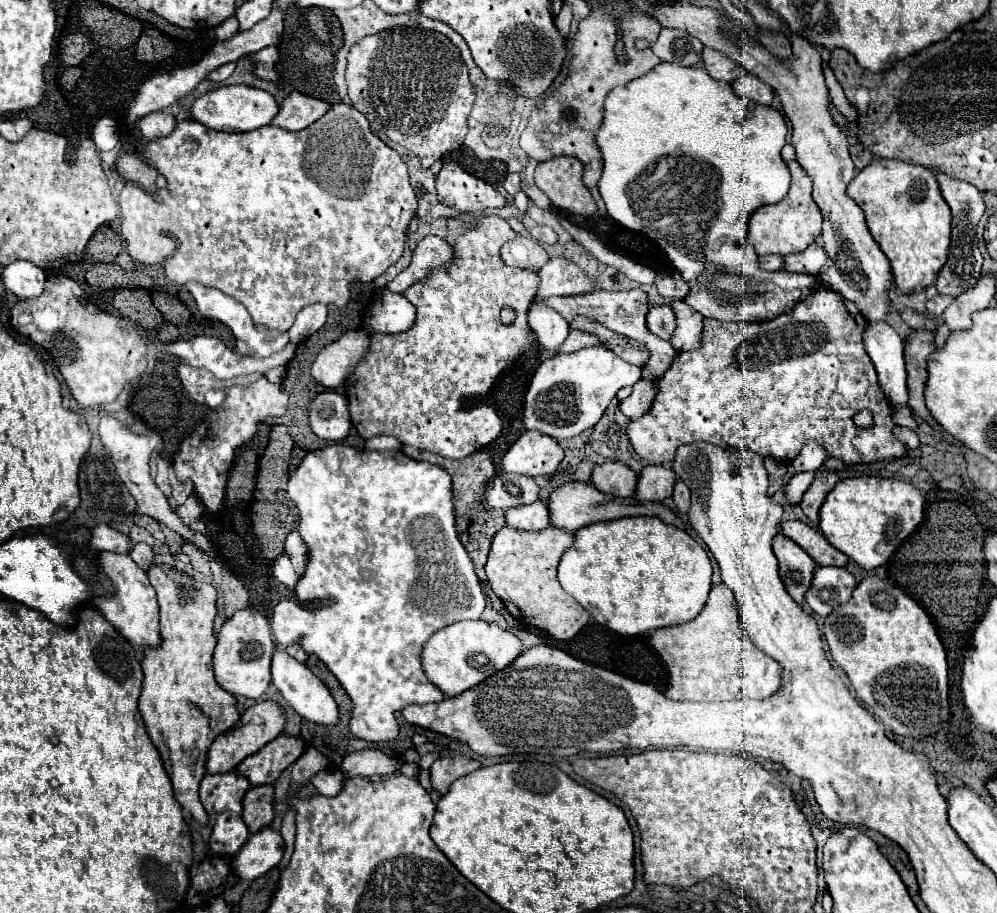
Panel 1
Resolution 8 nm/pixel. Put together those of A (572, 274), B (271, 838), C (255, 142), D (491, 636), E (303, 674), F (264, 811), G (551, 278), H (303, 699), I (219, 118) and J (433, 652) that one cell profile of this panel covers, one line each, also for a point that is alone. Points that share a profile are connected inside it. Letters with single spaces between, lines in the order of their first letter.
A G
B
C
D J
E H
F
I

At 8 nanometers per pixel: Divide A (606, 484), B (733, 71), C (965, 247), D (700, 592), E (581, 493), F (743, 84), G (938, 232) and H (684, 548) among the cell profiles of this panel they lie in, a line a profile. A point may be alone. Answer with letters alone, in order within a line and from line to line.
A
B
C
D H
E
F
G

